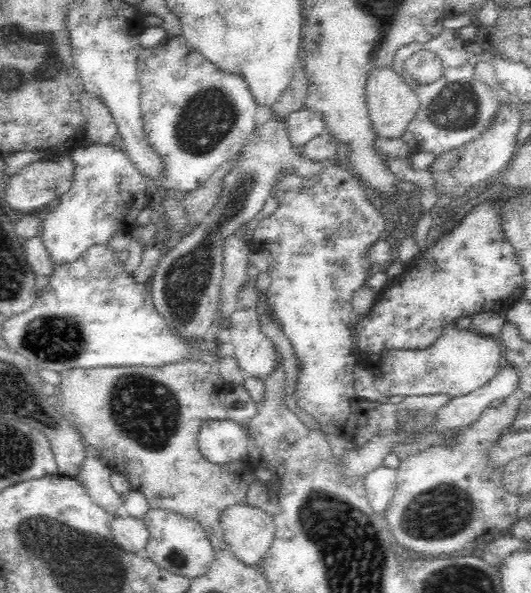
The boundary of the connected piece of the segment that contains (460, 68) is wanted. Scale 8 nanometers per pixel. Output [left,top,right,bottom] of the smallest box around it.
[393,28,502,154]

